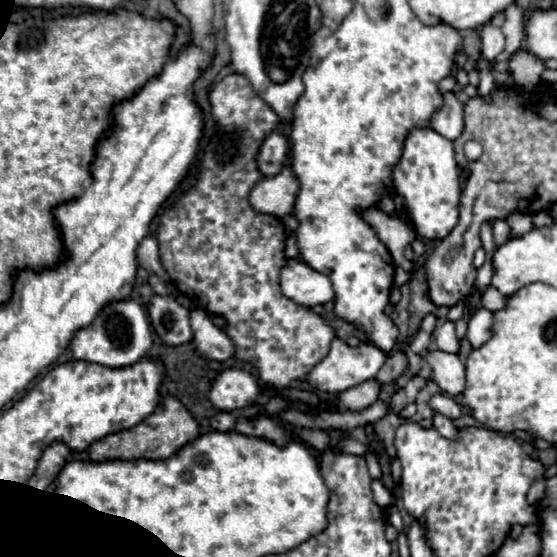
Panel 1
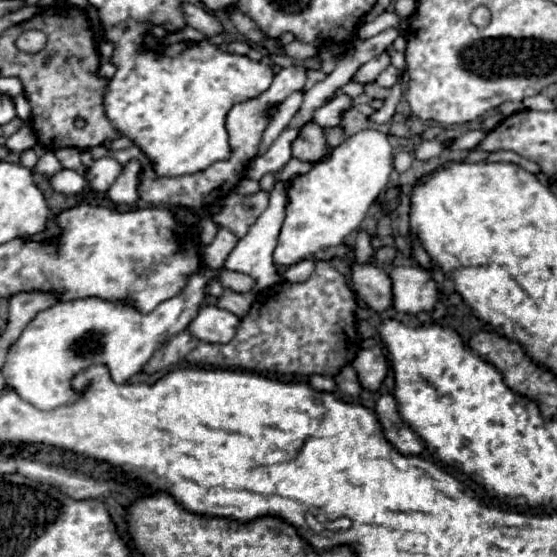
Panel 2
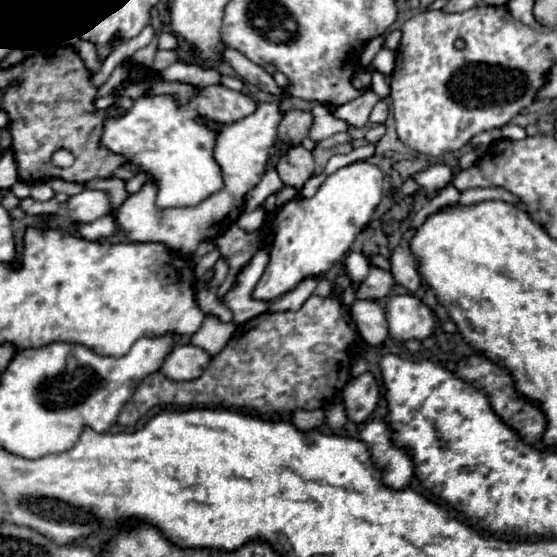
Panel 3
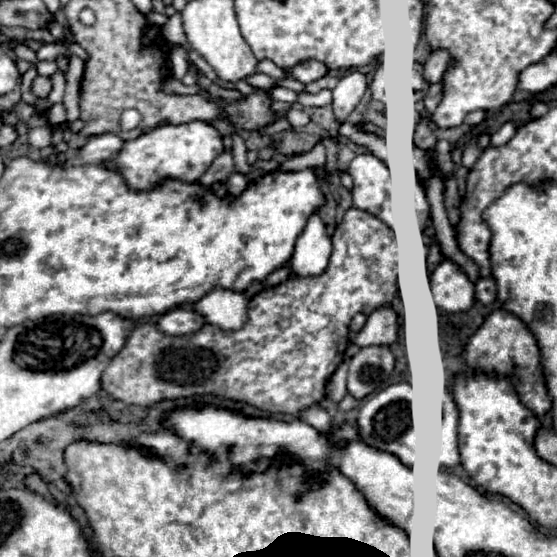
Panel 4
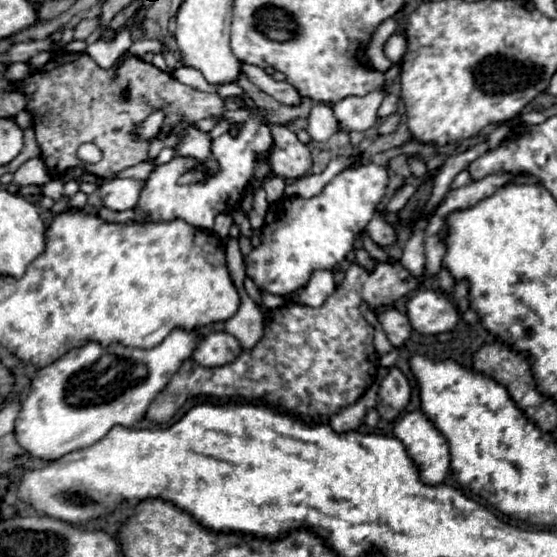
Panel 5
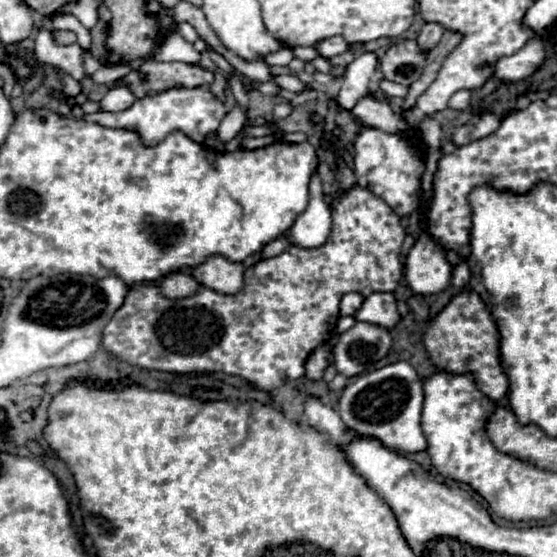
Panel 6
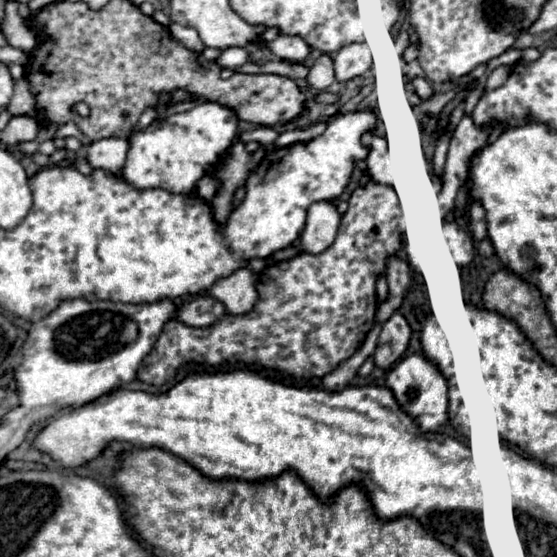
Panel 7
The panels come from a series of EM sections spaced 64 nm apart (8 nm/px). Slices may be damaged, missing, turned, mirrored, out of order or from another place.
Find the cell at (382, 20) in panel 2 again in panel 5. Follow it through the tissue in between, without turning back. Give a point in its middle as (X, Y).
(395, 49)

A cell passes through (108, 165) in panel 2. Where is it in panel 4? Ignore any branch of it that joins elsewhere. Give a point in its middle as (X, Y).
(100, 150)

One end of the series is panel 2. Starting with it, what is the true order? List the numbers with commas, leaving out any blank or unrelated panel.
2, 3, 5, 7, 1, 4, 6

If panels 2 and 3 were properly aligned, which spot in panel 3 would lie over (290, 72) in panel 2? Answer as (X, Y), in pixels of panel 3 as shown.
(279, 103)

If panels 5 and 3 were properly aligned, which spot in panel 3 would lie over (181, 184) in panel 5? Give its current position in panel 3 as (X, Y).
(167, 200)

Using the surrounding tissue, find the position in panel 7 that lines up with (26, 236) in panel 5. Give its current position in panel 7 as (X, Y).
(16, 195)

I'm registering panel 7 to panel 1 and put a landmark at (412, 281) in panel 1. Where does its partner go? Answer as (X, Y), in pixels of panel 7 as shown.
(279, 128)

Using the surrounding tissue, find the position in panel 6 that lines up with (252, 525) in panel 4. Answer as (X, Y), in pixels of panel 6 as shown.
(235, 494)

